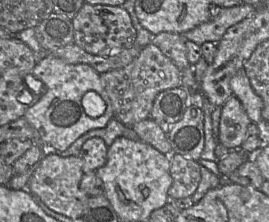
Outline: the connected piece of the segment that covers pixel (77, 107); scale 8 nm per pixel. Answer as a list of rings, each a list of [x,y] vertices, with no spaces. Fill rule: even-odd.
[[[47,55],[38,59],[32,75],[42,82],[42,92],[35,97],[35,102],[27,108],[23,117],[37,131],[38,143],[43,144],[48,152],[66,150],[81,135],[93,129],[104,128],[114,118],[112,102],[101,74],[90,65],[68,63]],[[89,91],[99,94],[107,104],[105,112],[100,117],[91,118],[83,109],[82,98]]]

